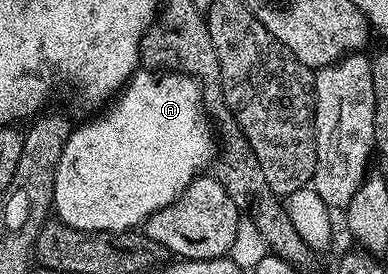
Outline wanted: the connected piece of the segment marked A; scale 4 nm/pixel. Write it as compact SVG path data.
M148 68L138 69L137 73L121 87L115 100L110 101L102 110L105 111L98 118L93 118L90 122L83 123L78 130L77 127L70 129L69 137L65 139L63 150L57 161L57 168L53 171L53 200L51 206L55 211L56 221L67 224L71 228L86 230L87 232L102 230L108 234L120 234L123 230L137 230L156 210L162 210L171 205L193 183L194 178L204 171L201 169L209 161L209 165L214 161L215 130L211 125L211 119L201 96L198 79L188 74L178 74L176 72L156 74Z

